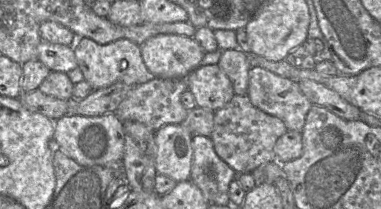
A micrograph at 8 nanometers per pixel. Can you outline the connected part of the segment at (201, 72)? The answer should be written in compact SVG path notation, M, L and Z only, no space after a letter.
M218 64L198 66L186 77L186 83L197 107L203 109L216 111L235 95L230 79Z

